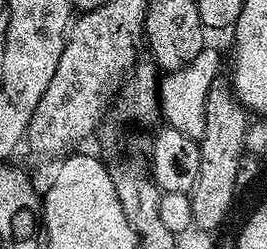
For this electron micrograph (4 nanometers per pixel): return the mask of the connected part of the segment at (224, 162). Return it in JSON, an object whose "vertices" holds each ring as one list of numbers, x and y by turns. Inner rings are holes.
{"vertices":[[214,83,207,95,207,123,199,138,202,161,198,179,190,192,194,226,199,230,213,231,220,227,231,209,231,199,239,192,237,172,245,153,245,136,251,124,250,114,237,99,228,84]]}

